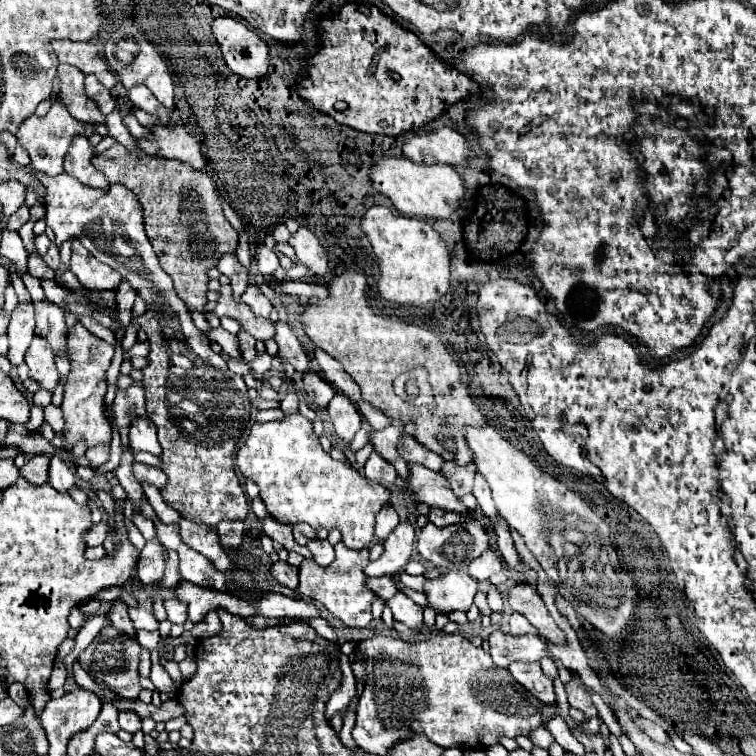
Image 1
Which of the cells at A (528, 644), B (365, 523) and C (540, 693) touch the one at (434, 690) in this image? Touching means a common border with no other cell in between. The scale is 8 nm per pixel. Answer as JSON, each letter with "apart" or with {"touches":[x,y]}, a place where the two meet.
{"A":{"touches":[493,662]},"B":"apart","C":{"touches":[524,687]}}

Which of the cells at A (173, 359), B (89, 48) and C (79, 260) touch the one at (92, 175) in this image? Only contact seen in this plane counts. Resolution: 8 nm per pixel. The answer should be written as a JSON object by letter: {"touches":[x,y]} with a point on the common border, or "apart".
{"A":{"touches":[85,184]},"B":"apart","C":"apart"}

